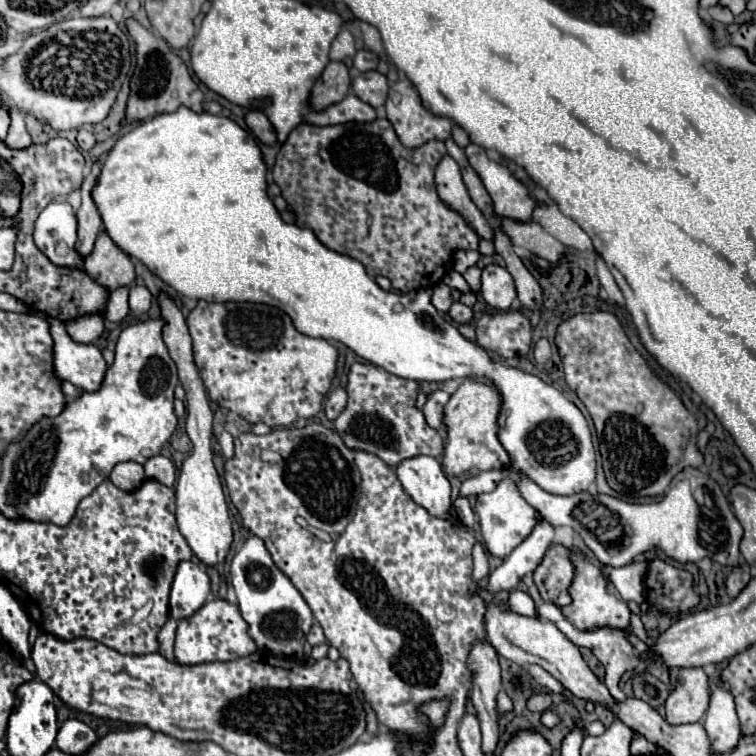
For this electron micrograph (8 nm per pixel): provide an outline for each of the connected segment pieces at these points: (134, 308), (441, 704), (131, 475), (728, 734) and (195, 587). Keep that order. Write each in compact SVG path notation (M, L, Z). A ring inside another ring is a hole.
M132 286L128 306L130 306L130 314L134 314L134 316L140 316L140 314L148 312L148 308L150 308L150 292L148 292L148 288Z
M434 700L434 702L428 702L420 708L432 722L432 728L440 728L444 718L446 718L446 710L448 710L448 700Z
M120 462L118 466L114 466L110 480L114 482L114 486L118 486L124 492L132 492L136 490L142 482L144 482L144 468L138 462Z
M716 688L710 694L710 706L706 710L704 728L712 740L716 752L728 752L736 748L740 740L740 722L736 716L734 696L726 688Z
M180 562L172 592L170 592L170 616L182 620L198 612L210 596L210 578L194 562Z

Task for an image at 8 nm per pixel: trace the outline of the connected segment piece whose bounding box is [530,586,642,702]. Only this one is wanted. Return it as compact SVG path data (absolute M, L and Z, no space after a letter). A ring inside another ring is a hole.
M536 586L530 588L530 596L534 598L534 602L536 602L536 606L538 606L538 614L540 614L542 618L550 620L550 622L552 622L560 632L564 632L576 646L586 646L586 648L590 648L590 650L594 652L594 656L604 664L604 668L606 668L606 672L608 672L608 676L610 676L610 678L606 678L606 688L610 690L610 694L612 694L612 698L614 698L616 702L624 702L626 696L624 696L624 692L618 688L618 680L622 678L622 674L624 674L626 670L632 670L632 668L636 668L636 666L642 662L640 656L636 654L634 646L628 642L628 630L618 630L618 628L596 628L596 630L578 632L578 630L562 616L562 612L560 612L554 604L546 604L546 602L540 598Z

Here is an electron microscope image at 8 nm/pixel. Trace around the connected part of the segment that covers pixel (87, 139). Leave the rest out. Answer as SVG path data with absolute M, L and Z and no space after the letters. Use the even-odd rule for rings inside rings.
M80 128L80 130L78 130L76 142L78 142L80 150L90 150L90 148L96 144L96 140L94 140L94 134L92 134L88 128Z

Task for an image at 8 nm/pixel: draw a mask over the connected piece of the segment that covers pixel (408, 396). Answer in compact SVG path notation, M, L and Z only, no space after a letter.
M352 364L348 374L348 404L344 412L334 420L334 430L340 434L348 448L358 448L382 458L388 466L400 464L412 456L440 456L444 450L444 438L438 430L430 428L422 410L416 408L416 396L420 388L414 380L398 378L374 364Z

